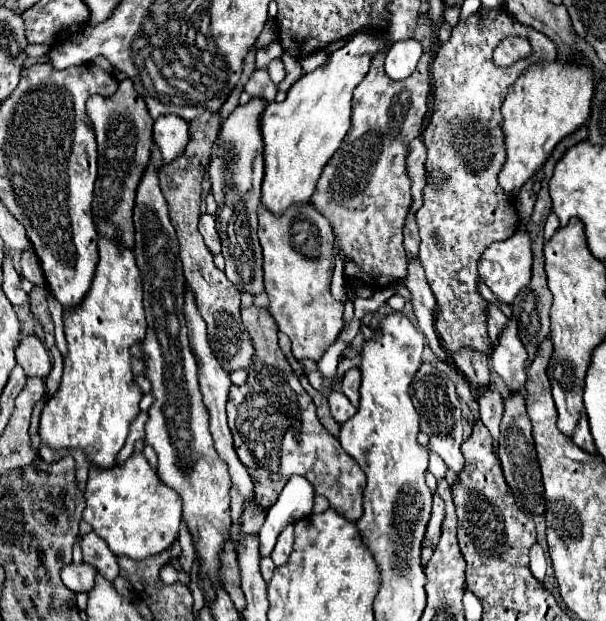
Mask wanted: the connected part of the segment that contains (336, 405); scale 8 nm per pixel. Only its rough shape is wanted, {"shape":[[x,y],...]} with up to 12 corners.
{"shape":[[340,390],[328,394],[330,412],[338,424],[350,420],[356,408]]}

